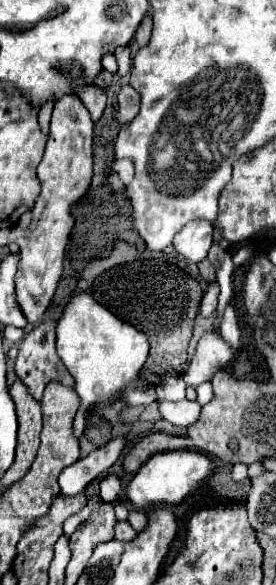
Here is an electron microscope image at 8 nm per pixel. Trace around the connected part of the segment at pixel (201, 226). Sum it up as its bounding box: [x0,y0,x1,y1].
[174,221,212,263]

